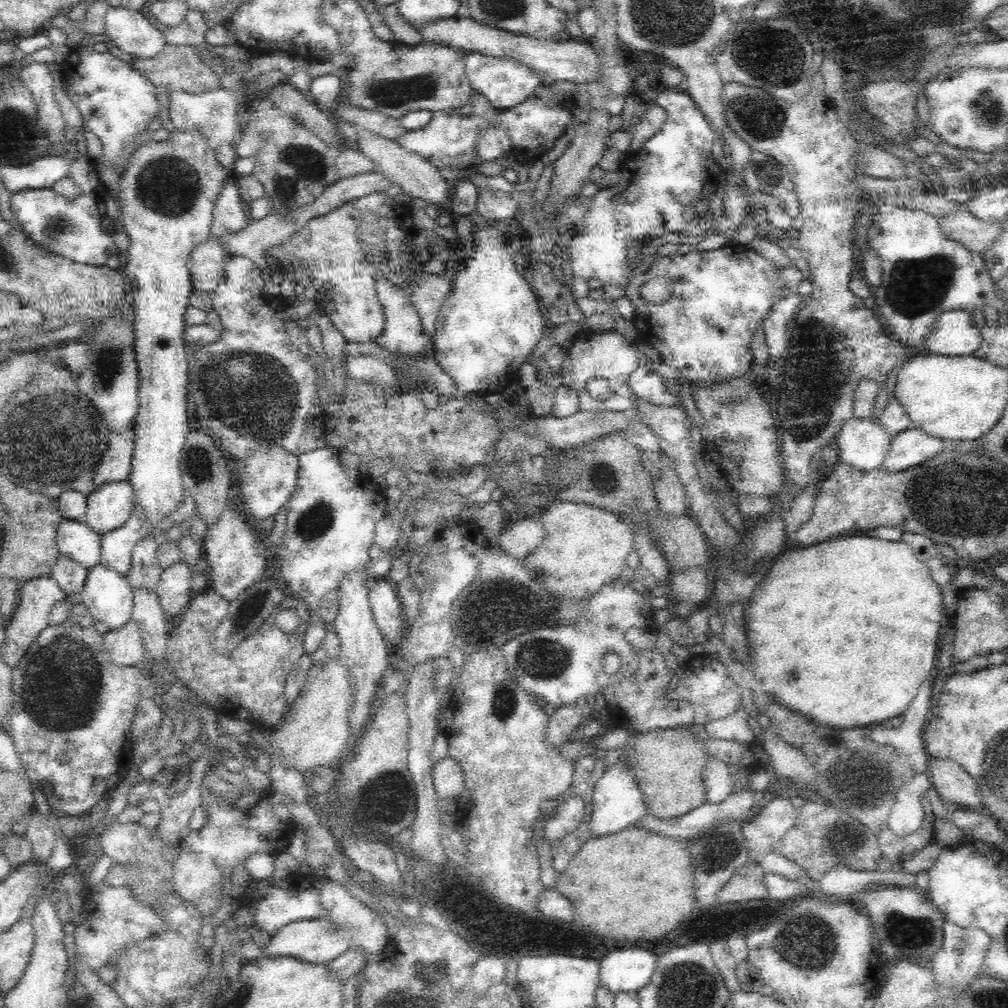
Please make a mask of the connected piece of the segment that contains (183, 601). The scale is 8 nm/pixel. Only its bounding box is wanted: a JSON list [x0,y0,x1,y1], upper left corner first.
[155,561,195,616]

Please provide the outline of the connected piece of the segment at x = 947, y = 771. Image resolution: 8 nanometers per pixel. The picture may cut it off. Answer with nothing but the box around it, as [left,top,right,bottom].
[929,757,982,810]

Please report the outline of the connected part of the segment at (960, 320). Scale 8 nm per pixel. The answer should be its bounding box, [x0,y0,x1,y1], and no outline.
[924,310,982,356]

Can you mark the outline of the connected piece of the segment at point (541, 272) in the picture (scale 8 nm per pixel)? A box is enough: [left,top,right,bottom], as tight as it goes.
[525,261,562,308]

